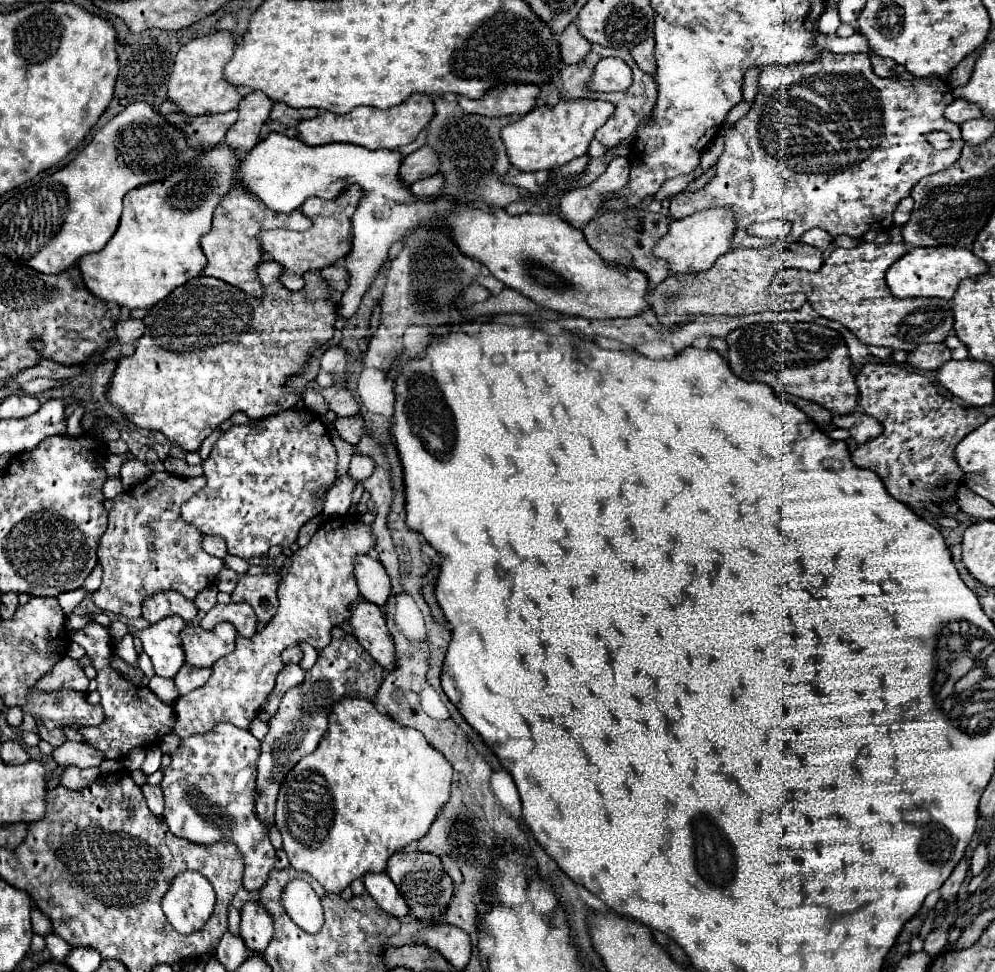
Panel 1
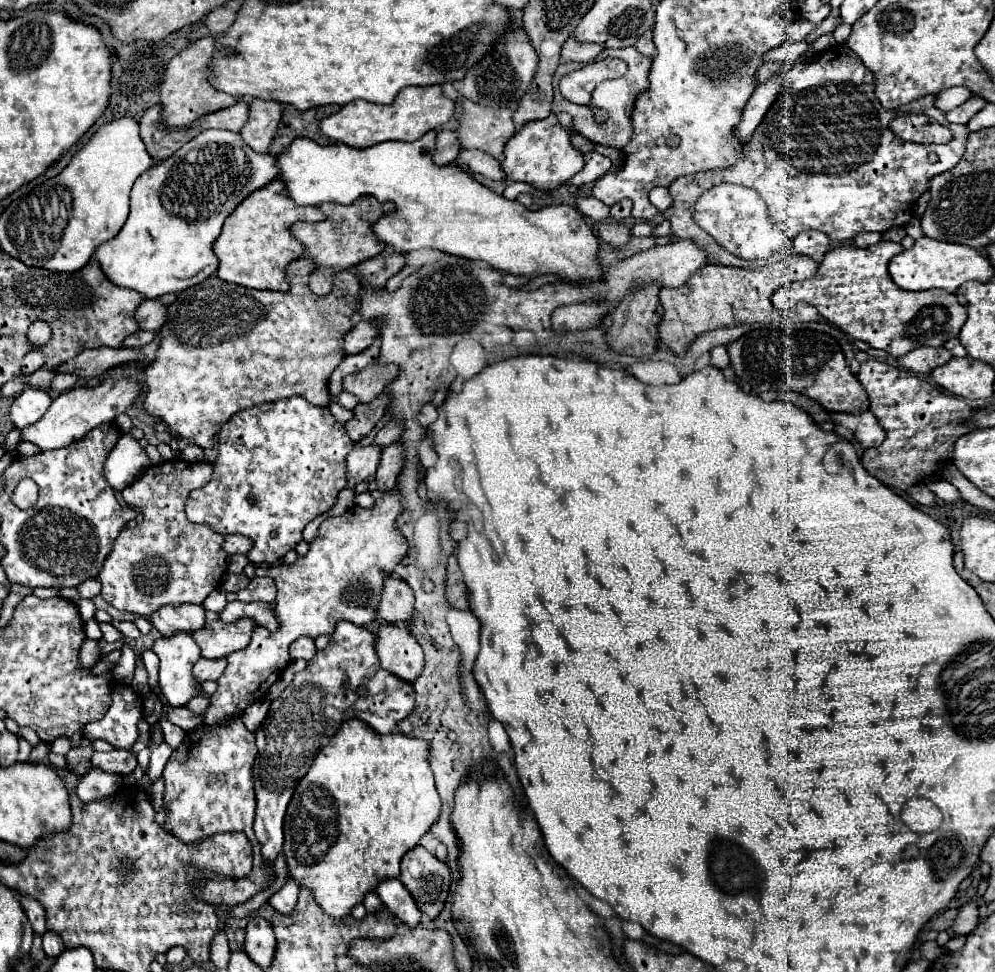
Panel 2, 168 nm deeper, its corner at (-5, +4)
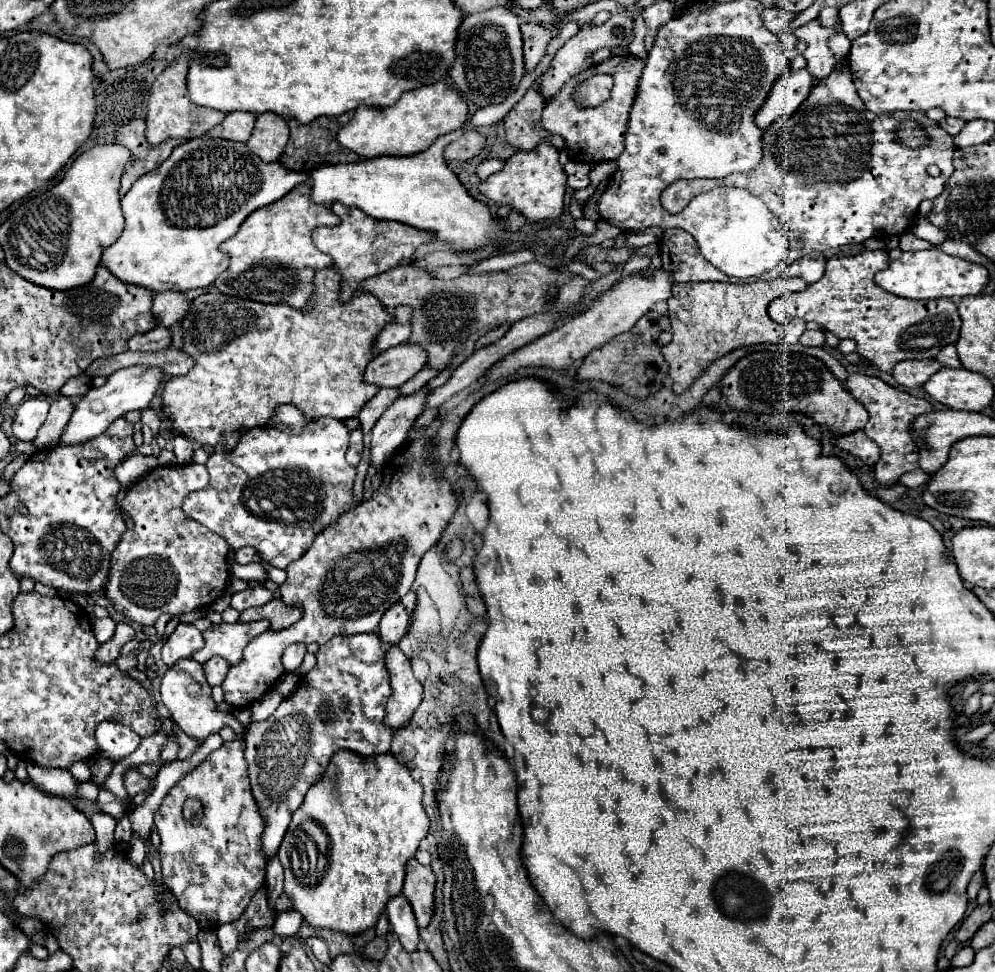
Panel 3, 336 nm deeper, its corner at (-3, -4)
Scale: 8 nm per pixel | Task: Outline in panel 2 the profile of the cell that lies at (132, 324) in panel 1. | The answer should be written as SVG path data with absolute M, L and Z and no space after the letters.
M144 299L134 317L140 329L158 331L166 321L166 305L160 299Z

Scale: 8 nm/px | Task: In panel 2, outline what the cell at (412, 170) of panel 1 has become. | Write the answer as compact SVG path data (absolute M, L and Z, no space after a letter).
M440 131L436 139L436 153L434 153L434 163L436 165L448 165L454 163L458 157L460 147L458 147L458 135L454 131Z

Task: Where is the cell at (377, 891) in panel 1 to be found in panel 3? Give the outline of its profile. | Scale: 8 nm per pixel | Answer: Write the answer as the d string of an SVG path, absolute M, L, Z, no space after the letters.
M396 895L386 903L386 915L390 919L390 925L394 929L394 933L398 935L400 943L404 945L406 951L416 951L418 947L418 925L416 925L416 917L414 911L408 903L408 899L404 895Z

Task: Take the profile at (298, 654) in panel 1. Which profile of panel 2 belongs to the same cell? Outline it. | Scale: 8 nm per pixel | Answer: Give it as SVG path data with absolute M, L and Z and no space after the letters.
M300 637L296 639L292 645L290 645L290 657L292 659L312 659L316 653L316 645L314 645L314 639L310 637Z

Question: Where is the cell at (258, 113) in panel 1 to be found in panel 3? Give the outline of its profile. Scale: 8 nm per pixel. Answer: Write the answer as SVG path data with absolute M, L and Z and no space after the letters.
M262 113L256 117L254 131L248 139L248 149L256 153L264 163L272 163L284 151L288 143L288 125L286 119L276 113Z

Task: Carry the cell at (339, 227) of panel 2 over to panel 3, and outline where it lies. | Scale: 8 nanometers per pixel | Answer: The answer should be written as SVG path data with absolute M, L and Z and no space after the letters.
M334 203L332 213L340 217L340 225L336 227L316 227L312 231L312 241L316 245L318 251L326 253L332 257L334 269L342 275L340 281L340 303L350 301L350 297L354 295L356 287L360 281L372 277L372 275L380 275L392 267L396 267L398 263L406 263L414 257L414 251L418 245L428 243L432 239L432 235L428 235L426 231L420 231L416 227L410 227L406 223L398 223L398 221L380 221L380 219L372 219L370 215L366 215L364 211L356 209L356 207L344 207L340 203Z

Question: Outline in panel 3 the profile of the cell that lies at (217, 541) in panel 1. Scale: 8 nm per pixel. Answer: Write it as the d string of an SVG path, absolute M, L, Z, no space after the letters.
M240 547L234 551L234 561L236 563L252 563L258 559L258 551L254 547Z

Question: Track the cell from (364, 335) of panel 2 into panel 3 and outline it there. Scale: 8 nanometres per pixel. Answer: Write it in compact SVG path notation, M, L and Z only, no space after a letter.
M396 307L394 311L394 321L388 323L376 337L372 349L374 353L382 353L390 347L396 347L396 345L402 345L408 341L408 335L410 335L410 327L408 327L408 307Z

